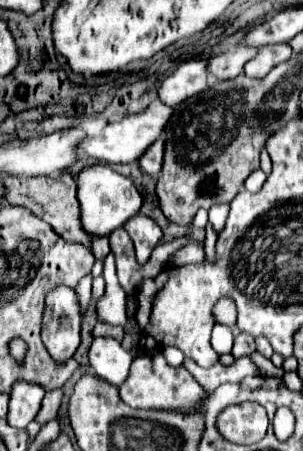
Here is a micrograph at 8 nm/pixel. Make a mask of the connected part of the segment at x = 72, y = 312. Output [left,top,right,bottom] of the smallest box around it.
[42,286,82,362]

